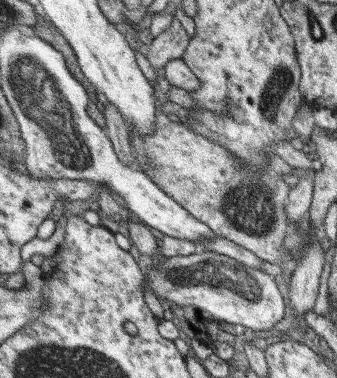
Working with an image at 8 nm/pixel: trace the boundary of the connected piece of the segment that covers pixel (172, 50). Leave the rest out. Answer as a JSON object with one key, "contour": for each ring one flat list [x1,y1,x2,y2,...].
{"contour":[[173,16,169,28,151,40,144,55,145,59,153,69,162,68,169,60,180,59,188,42,184,29]]}

